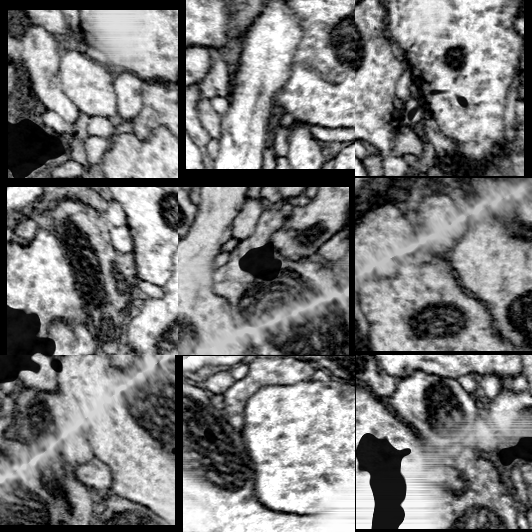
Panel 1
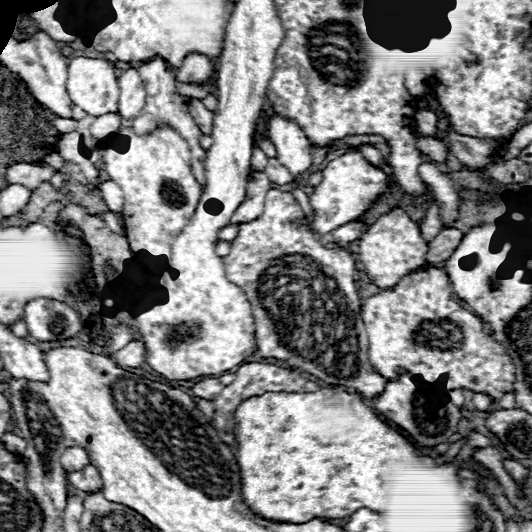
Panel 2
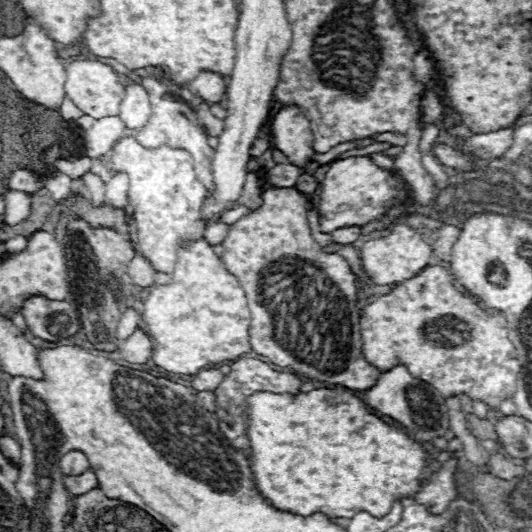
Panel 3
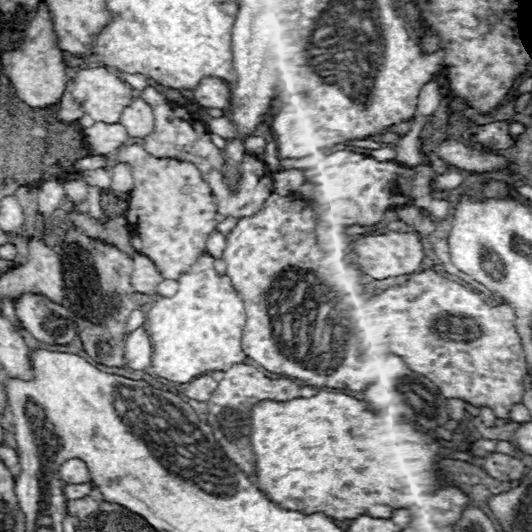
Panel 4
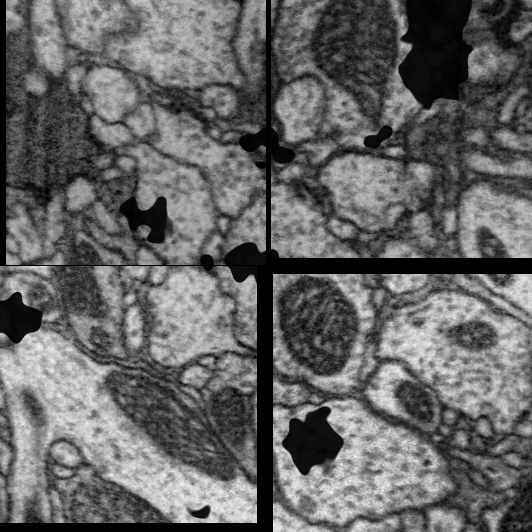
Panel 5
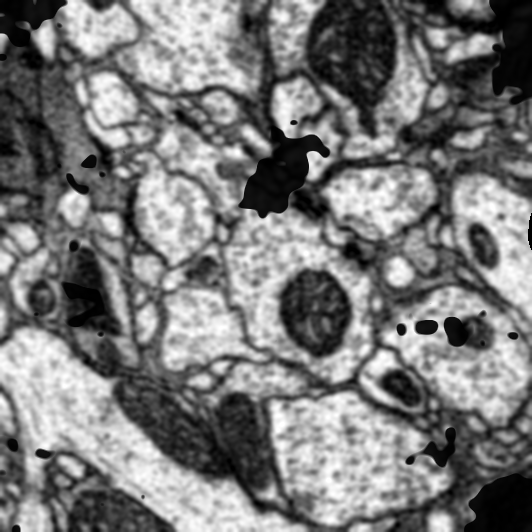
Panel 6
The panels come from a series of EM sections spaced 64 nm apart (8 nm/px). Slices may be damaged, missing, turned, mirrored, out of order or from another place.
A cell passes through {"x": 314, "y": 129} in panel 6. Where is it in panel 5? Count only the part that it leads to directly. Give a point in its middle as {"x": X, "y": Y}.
{"x": 319, "y": 152}

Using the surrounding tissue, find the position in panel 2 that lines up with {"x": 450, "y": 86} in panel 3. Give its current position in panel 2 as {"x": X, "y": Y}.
{"x": 444, "y": 88}

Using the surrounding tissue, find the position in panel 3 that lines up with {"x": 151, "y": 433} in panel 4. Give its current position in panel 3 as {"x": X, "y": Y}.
{"x": 153, "y": 425}

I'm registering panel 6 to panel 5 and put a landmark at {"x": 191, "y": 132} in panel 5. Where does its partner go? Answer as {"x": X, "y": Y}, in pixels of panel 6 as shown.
{"x": 188, "y": 135}

